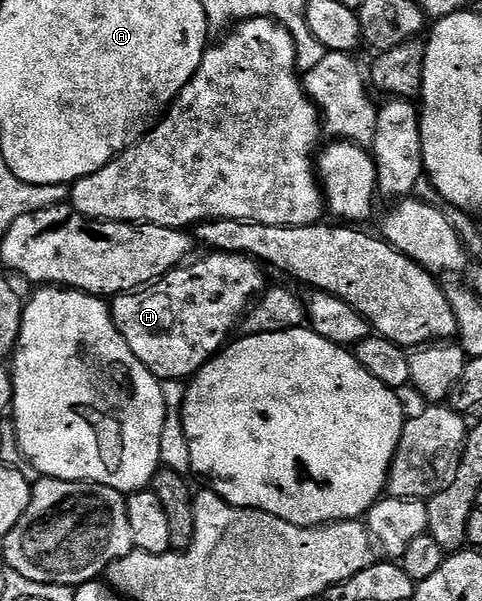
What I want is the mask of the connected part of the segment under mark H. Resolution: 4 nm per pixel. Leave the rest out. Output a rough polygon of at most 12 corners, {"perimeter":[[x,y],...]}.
{"perimeter":[[206,252],[113,295],[159,380],[193,378],[268,286],[247,254]]}

